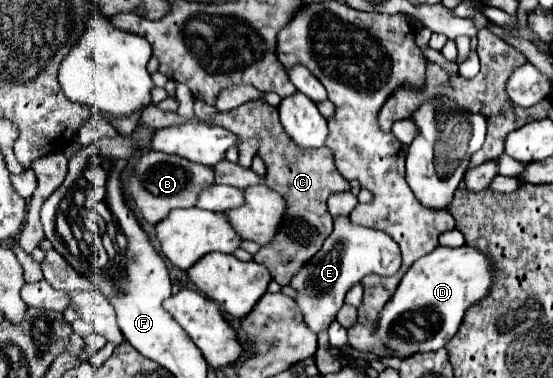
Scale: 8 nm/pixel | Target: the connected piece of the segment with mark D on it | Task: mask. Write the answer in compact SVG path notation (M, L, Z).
M463 244L459 248L437 246L437 250L419 258L407 270L397 292L393 294L393 298L387 302L387 306L381 312L377 332L389 350L395 350L403 356L439 350L457 334L467 308L473 304L479 304L483 298L487 298L487 294L491 292L491 286L493 286L493 260L489 254L475 250L473 246L467 246L467 244Z

